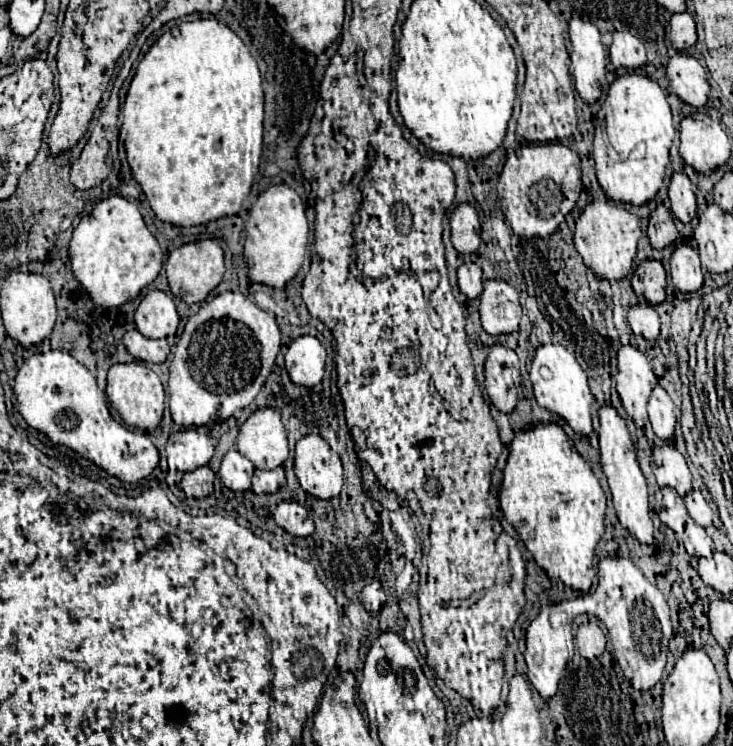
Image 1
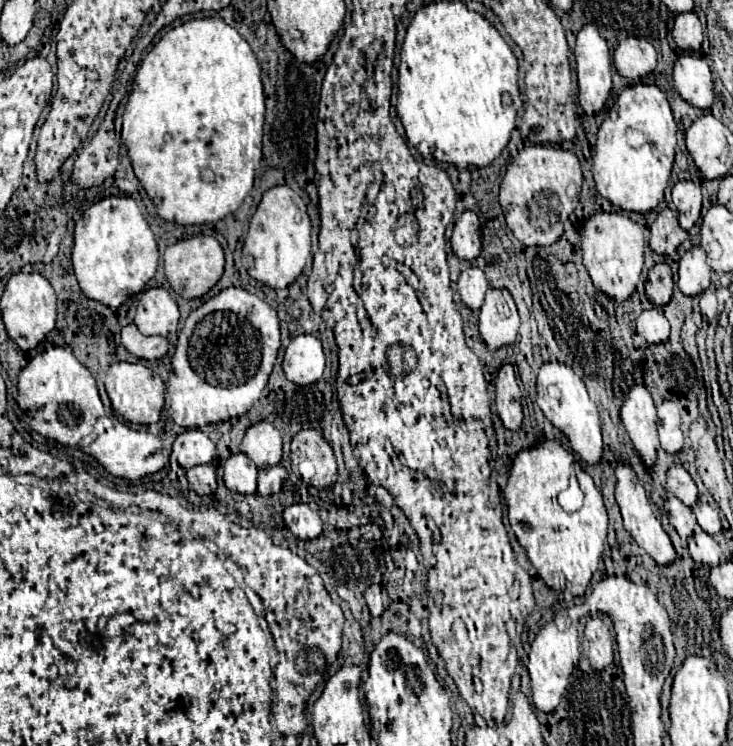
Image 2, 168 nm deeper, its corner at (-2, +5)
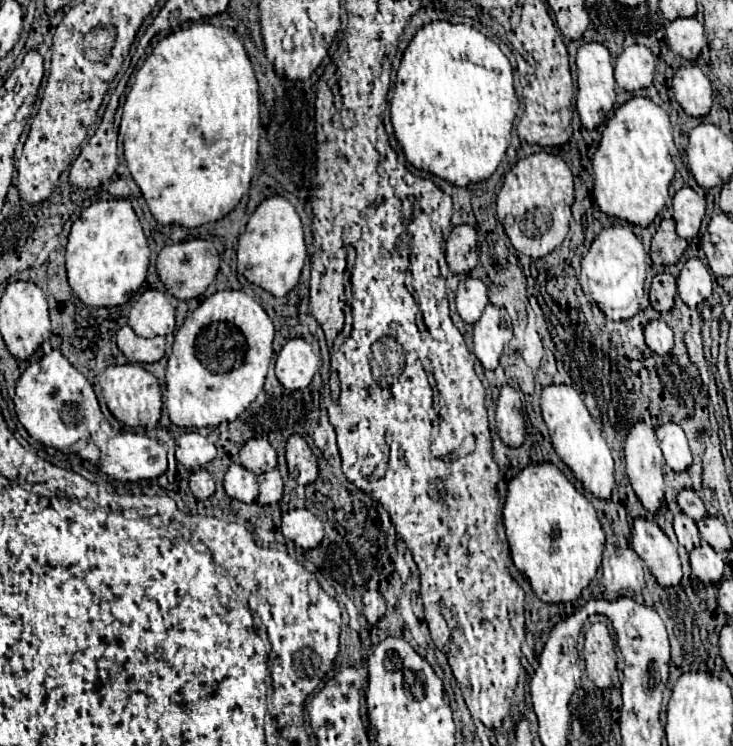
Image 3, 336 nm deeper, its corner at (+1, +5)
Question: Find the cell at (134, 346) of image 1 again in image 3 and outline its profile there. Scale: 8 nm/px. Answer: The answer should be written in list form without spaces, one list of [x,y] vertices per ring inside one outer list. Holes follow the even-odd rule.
[[[129,325],[117,331],[117,347],[121,353],[135,363],[155,363],[165,353],[165,337],[139,337]]]

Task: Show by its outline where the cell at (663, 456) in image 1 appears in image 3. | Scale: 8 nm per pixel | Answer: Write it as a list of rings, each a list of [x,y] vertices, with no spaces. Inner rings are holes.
[[[687,489],[681,491],[677,495],[677,501],[679,501],[679,507],[683,509],[683,513],[687,517],[691,517],[693,521],[701,521],[701,519],[707,517],[707,509],[705,509],[701,497],[695,491],[687,491]]]

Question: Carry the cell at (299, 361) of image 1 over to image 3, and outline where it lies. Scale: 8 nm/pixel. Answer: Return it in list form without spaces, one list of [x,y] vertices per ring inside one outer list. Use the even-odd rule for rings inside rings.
[[[289,339],[277,355],[275,375],[279,383],[289,389],[305,389],[317,373],[317,357],[305,339]]]

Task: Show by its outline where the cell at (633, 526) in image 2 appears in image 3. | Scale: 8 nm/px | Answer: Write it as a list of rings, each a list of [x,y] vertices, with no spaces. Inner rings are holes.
[[[647,519],[633,521],[633,549],[645,561],[647,569],[653,573],[661,587],[679,585],[683,571],[677,549],[669,541],[669,537],[659,529],[657,523]]]

